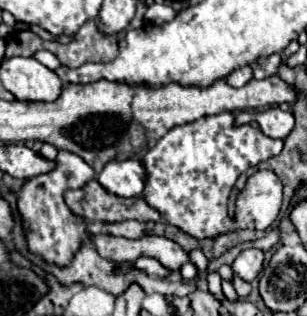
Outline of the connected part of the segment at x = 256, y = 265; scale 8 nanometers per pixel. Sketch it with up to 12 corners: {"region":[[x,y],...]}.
{"region":[[246,249],[232,269],[240,279],[252,283],[262,271],[264,253]]}

